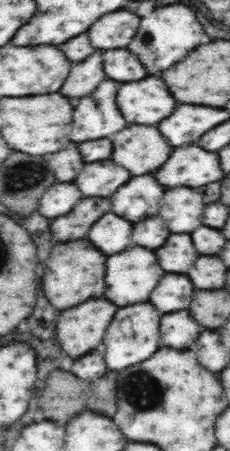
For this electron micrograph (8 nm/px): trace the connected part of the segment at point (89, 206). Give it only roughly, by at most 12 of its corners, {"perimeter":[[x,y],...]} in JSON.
{"perimeter":[[82,199],[68,215],[52,221],[58,241],[74,241],[88,229],[110,201]]}

